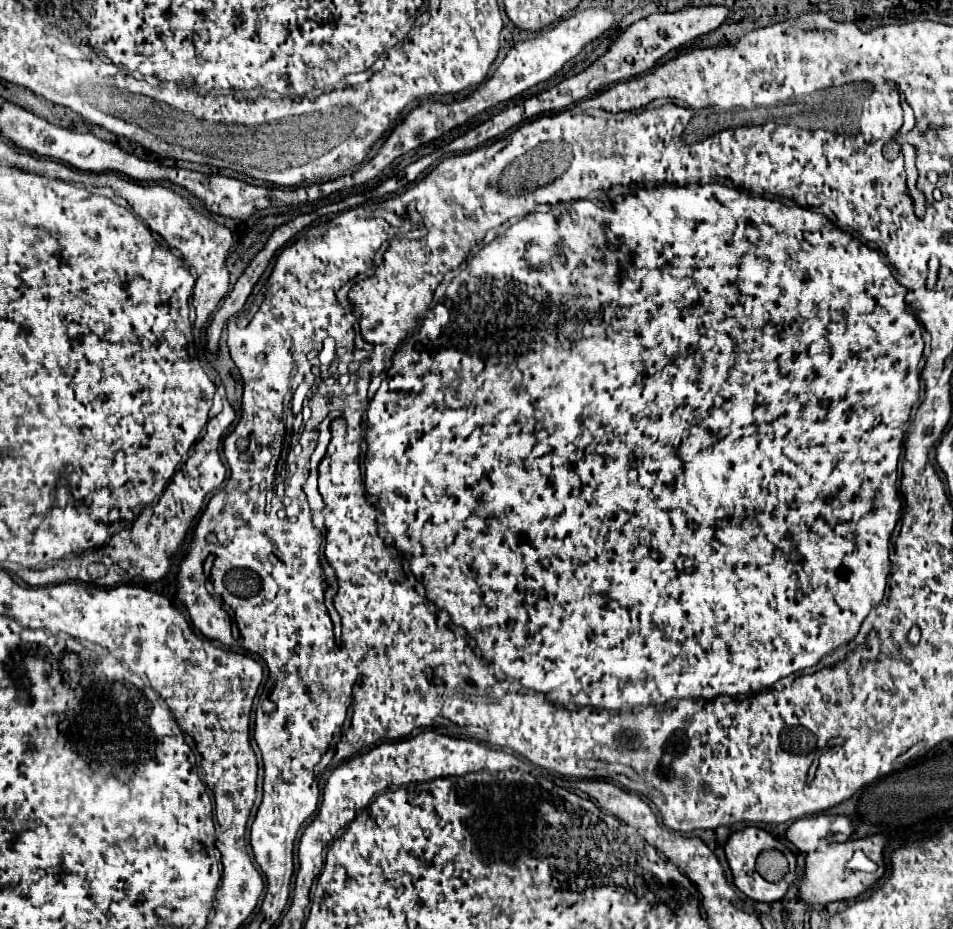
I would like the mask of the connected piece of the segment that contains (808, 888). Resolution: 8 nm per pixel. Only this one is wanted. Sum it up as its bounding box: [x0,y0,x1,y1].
[798,835,886,905]

